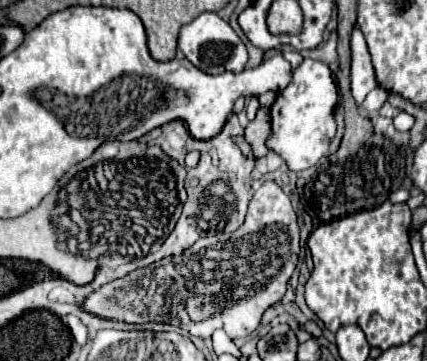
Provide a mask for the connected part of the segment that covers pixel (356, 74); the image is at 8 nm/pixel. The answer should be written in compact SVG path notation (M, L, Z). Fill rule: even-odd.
M354 26L352 36L350 36L350 46L352 46L352 70L350 70L350 80L352 80L352 96L358 106L362 106L366 94L378 86L372 60L368 54L366 40L360 32L358 26Z

